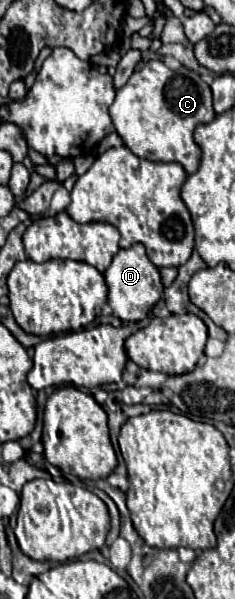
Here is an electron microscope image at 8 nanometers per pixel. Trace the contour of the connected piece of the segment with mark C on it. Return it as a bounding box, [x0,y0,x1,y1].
[110,60,214,174]

